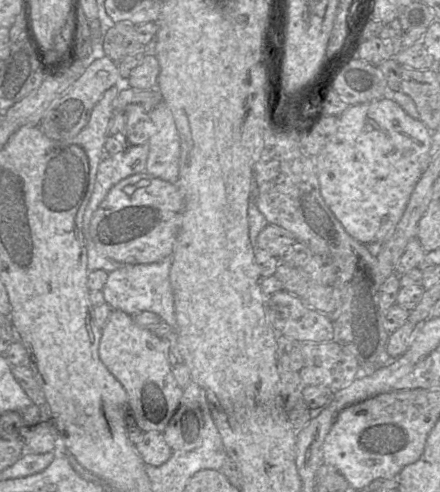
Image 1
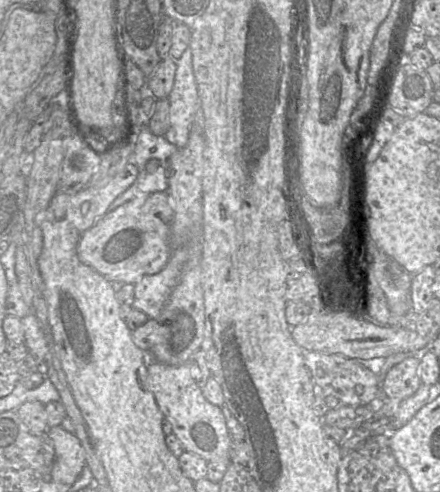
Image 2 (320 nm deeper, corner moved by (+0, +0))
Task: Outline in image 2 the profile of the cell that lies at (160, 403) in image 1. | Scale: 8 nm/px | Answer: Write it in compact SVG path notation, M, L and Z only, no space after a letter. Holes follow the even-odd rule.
M148 360L147 386L154 395L164 420L167 420L171 424L173 434L182 443L185 451L194 453L207 462L220 459L229 459L230 461L231 439L225 417L218 406L210 403L203 396L195 380L195 373L192 370L192 366L194 365L196 365L194 362L188 362L179 366L169 366L155 360Z

